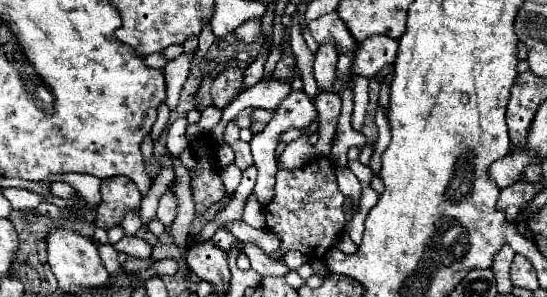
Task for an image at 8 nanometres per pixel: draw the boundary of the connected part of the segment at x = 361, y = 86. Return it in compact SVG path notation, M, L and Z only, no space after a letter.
M362 75L352 77L354 83L354 115L352 115L352 127L360 131L364 117L366 117L366 107L368 107L368 79Z

